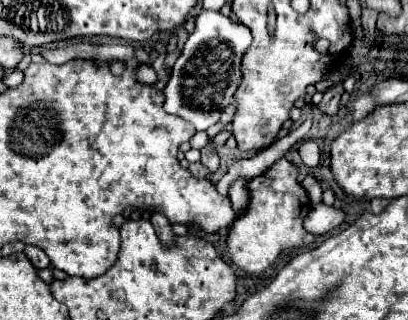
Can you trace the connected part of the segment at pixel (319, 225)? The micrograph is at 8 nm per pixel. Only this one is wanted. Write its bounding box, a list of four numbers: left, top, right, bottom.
[305,203,343,235]

